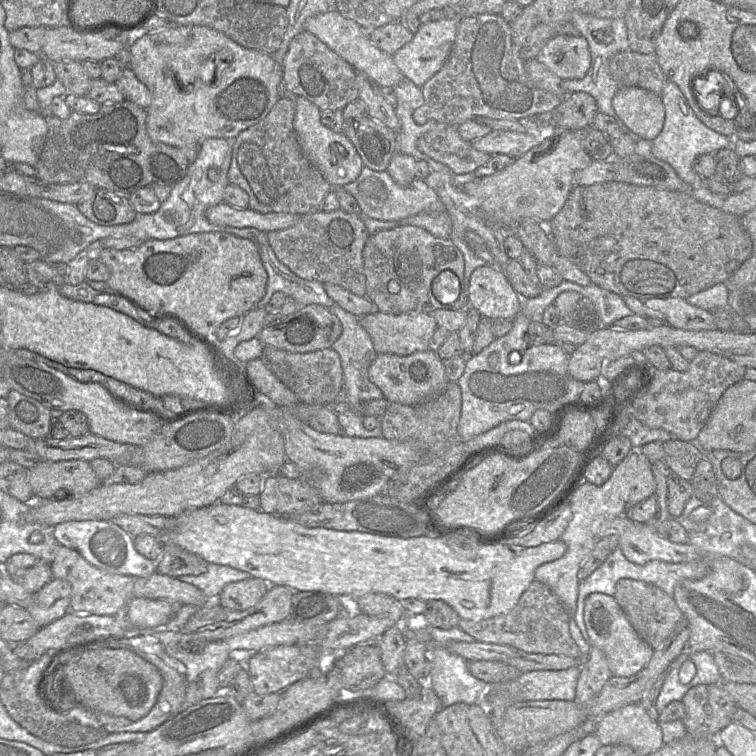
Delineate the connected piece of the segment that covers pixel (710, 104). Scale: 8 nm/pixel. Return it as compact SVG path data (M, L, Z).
M712 67L693 78L692 91L695 93L696 101L701 103L702 110L708 115L720 114L722 118L729 118L735 110L732 107L726 107L724 99L719 96L723 82L720 74Z

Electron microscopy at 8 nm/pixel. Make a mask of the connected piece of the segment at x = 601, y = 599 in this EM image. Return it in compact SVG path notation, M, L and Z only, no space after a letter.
M603 593L588 595L584 603L584 622L591 646L604 652L612 676L633 676L653 657L655 650L637 634L613 596Z

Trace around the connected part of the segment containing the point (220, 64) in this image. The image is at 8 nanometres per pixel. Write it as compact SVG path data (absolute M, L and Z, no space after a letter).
M175 25L171 28L161 29L150 33L140 32L135 34L130 41L128 48L131 52L129 67L135 73L139 81L141 81L149 89L152 96L152 102L150 106L146 108L146 128L149 137L156 143L164 143L174 147L185 147L193 143L201 143L207 138L233 139L241 131L257 124L265 116L267 116L269 111L282 96L282 91L284 91L283 68L282 65L275 61L272 55L242 47L223 33L207 26Z

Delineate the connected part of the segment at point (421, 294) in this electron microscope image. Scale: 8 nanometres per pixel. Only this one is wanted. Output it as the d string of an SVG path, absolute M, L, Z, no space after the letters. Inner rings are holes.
M405 225L395 227L389 230L381 230L376 234L370 235L365 247L363 249L363 261L364 261L364 273L366 276L366 297L372 301L375 306L375 311L389 313L389 314L402 314L402 313L417 313L417 312L425 312L431 314L433 311L438 309L447 309L447 310L465 310L469 307L469 290L468 290L468 297L464 292L465 282L464 282L464 256L461 251L454 245L450 238L438 238L432 235L427 230L412 226L412 225ZM450 270L456 274L460 282L460 294L458 299L453 302L452 304L443 304L438 301L432 293L432 282L434 278L441 273L442 271Z

